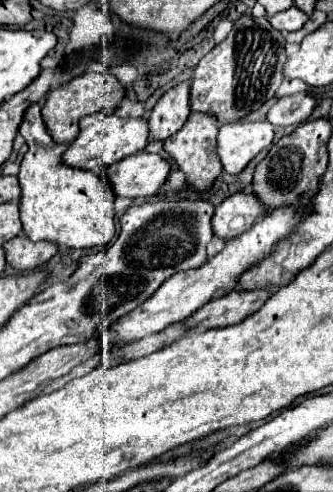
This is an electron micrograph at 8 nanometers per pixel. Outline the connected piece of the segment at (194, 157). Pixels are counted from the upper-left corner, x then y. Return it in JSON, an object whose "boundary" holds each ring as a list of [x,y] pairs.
{"boundary":[[[189,115],[185,127],[181,127],[177,135],[165,139],[165,151],[177,161],[179,169],[187,175],[187,181],[199,191],[209,189],[223,169],[221,161],[217,159],[217,131],[219,121],[215,121],[213,115]]]}

